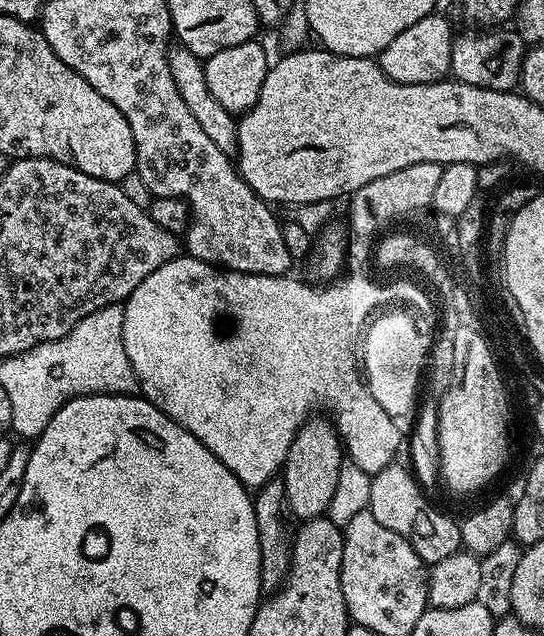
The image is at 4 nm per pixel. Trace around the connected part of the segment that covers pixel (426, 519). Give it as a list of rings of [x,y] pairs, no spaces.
[[[401,463],[387,465],[381,472],[372,475],[370,484],[370,504],[367,512],[373,516],[377,524],[392,529],[398,535],[410,540],[417,556],[421,557],[424,565],[430,566],[451,554],[460,551],[459,522],[435,508],[424,496],[419,482],[413,472]]]

